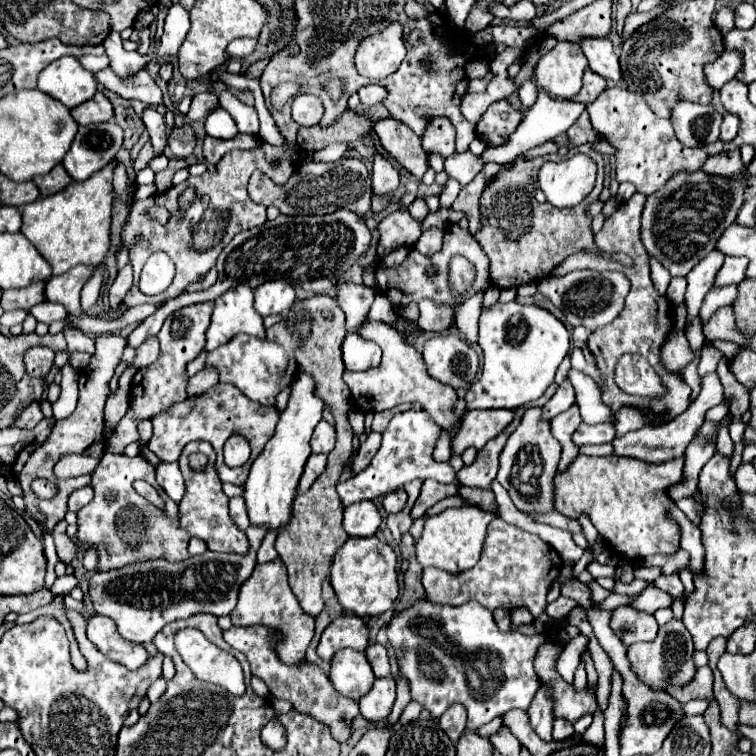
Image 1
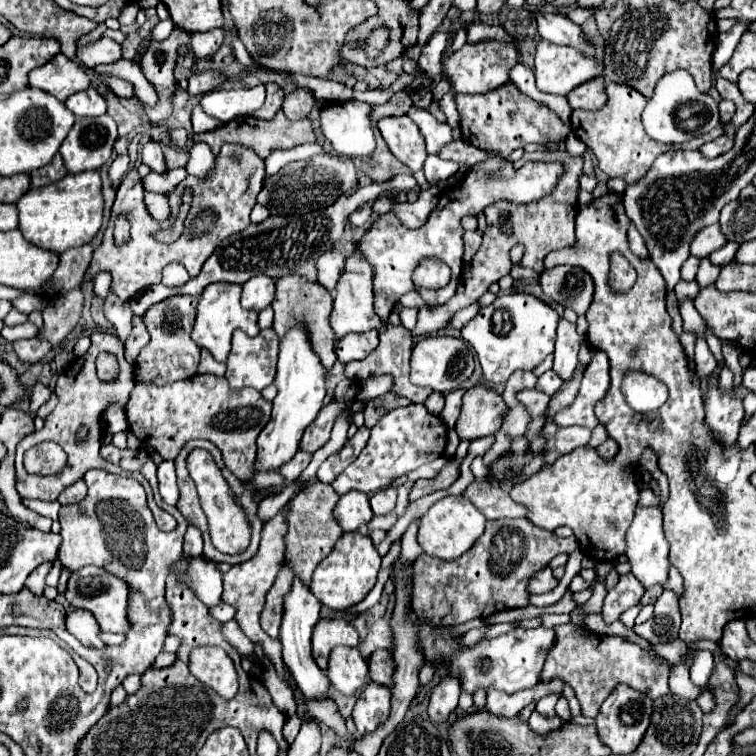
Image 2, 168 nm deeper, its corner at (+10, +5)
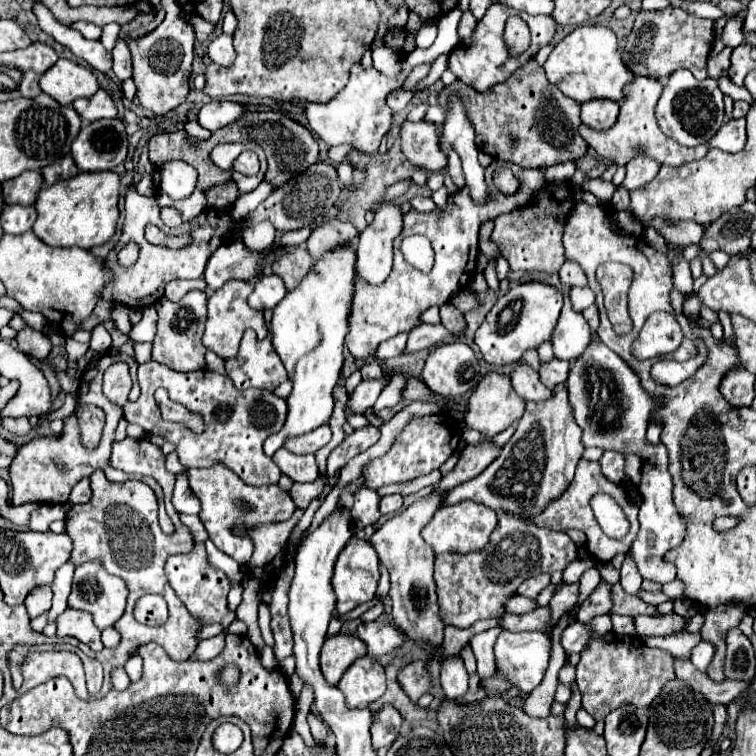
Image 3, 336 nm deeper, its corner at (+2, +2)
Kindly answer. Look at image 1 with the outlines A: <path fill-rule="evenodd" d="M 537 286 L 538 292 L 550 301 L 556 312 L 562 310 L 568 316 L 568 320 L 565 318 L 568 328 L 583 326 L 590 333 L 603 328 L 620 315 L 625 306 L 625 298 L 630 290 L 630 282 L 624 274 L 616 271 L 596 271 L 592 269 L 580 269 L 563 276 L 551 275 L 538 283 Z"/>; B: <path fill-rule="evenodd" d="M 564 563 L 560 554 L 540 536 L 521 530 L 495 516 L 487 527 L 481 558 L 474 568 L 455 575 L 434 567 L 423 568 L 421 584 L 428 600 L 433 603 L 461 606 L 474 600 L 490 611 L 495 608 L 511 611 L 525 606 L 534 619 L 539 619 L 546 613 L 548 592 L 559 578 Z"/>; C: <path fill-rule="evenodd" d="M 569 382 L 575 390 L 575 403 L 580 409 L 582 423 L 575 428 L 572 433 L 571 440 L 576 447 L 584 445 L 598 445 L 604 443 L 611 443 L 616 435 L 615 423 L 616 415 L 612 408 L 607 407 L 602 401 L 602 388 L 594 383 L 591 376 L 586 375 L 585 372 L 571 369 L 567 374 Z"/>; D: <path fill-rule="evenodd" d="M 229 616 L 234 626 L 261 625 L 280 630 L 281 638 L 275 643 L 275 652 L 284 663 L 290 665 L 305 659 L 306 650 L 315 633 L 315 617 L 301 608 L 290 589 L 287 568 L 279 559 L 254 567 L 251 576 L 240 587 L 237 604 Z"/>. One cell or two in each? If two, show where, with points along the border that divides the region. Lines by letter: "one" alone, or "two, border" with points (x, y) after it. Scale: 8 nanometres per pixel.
A: one
B: one
C: two, border (582, 422), (590, 424), (607, 422), (614, 425)
D: one

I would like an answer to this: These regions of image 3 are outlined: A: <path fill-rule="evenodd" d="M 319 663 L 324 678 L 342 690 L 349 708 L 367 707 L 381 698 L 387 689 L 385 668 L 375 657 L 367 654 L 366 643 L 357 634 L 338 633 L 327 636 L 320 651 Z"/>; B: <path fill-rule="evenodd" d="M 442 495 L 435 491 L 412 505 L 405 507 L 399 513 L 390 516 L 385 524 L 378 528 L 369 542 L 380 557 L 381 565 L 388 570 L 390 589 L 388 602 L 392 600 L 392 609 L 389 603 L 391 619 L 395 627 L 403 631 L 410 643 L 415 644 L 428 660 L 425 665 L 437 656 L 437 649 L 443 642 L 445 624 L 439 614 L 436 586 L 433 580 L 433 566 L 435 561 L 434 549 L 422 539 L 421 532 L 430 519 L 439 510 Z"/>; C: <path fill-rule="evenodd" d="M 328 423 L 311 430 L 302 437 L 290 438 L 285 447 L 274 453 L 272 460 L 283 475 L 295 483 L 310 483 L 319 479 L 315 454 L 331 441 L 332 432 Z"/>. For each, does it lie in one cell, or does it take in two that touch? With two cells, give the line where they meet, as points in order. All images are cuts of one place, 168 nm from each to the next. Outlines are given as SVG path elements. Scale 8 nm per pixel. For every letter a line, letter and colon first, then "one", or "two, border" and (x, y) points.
A: two, border (366, 654), (358, 657), (343, 672), (337, 684)
B: one
C: two, border (284, 447), (293, 453), (312, 453), (314, 455)

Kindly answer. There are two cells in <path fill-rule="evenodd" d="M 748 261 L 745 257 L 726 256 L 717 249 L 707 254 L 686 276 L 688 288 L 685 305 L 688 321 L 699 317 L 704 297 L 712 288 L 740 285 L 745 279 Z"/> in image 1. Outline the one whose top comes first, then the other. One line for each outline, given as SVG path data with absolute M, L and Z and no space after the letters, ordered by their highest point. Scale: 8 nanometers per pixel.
M717 249L712 250L701 262L686 276L688 280L685 305L687 306L687 319L691 321L700 315L704 297L713 288L718 270L723 266L726 255Z
M726 256L723 266L718 270L713 288L724 288L728 285L740 285L745 279L748 259L745 257Z

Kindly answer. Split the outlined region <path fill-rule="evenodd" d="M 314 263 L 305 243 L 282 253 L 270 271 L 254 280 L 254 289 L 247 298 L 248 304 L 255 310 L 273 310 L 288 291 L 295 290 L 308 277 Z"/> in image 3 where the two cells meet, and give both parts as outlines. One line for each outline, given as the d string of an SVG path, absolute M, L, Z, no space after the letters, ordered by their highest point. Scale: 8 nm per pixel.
M305 243L282 253L279 260L274 261L269 270L282 278L288 291L295 290L308 273L313 270L315 260L310 256Z
M266 271L263 276L254 280L254 289L248 295L247 302L255 310L273 310L286 297L286 293L288 289L282 278Z

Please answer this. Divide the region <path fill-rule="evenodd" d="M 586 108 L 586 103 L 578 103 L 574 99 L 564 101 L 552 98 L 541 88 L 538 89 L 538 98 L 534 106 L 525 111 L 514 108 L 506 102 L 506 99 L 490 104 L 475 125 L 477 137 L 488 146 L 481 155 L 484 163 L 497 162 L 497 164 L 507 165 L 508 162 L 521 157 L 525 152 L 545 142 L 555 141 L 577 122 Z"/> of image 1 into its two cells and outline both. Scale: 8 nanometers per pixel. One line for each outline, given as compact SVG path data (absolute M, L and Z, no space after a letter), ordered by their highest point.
M538 89L538 98L532 108L523 111L524 117L507 141L501 146L490 146L482 152L484 163L497 162L497 164L507 165L508 162L514 161L521 157L525 152L529 152L545 142L555 141L555 139L567 132L571 126L577 122L587 108L586 103L578 103L574 99L567 101L556 99L548 96L545 90Z
M506 99L498 100L488 106L480 121L475 125L477 137L487 146L501 146L518 128L524 113L514 108Z

